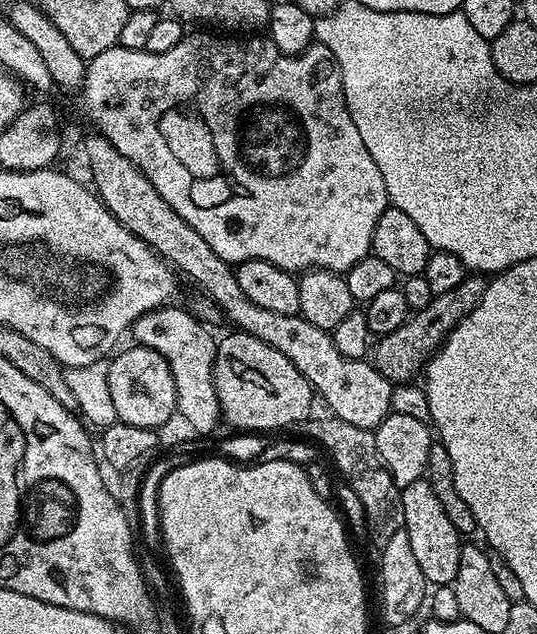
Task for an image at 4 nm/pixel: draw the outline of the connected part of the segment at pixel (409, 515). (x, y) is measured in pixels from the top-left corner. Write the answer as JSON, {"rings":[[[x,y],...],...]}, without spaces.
{"rings":[[[427,479],[410,482],[400,494],[402,498],[402,514],[404,526],[402,531],[410,538],[410,546],[414,549],[414,559],[418,562],[422,574],[429,585],[448,586],[458,574],[458,558],[462,547],[462,537],[454,530],[446,510],[442,510],[442,502],[438,502],[438,494],[428,485]]]}

